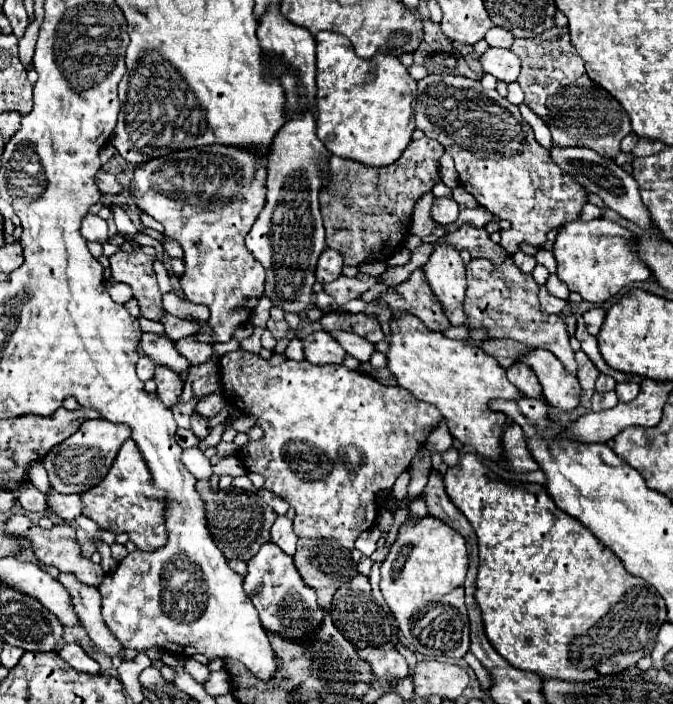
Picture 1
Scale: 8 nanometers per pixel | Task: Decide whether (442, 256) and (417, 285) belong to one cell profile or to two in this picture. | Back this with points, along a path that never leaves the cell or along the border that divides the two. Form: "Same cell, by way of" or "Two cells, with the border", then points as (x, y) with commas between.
Two cells, with the border (425, 274), (429, 286), (433, 291), (433, 294), (439, 299), (439, 302), (443, 307), (443, 312), (445, 313), (445, 316), (449, 319), (450, 325)

